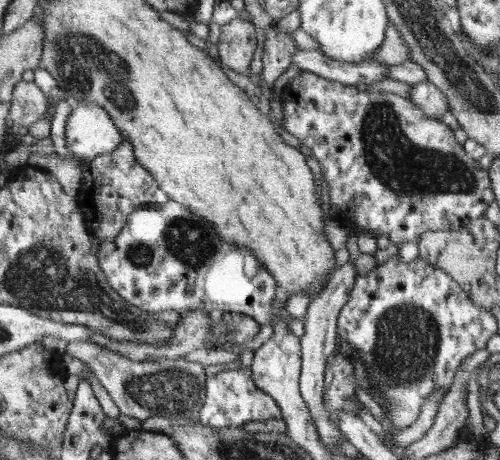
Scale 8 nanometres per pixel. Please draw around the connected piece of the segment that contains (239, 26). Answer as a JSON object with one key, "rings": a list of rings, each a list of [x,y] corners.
{"rings":[[[238,18],[221,26],[216,62],[236,73],[246,74],[258,47],[258,29],[250,21]]]}

